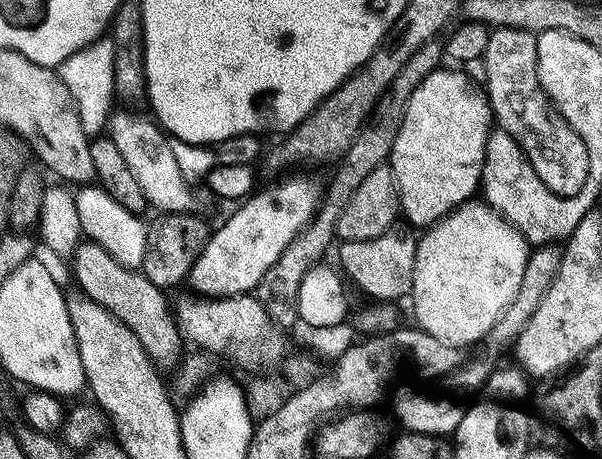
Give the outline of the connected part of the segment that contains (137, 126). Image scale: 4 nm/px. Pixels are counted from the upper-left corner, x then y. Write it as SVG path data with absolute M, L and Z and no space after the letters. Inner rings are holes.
M130 111L111 112L105 130L108 137L123 154L128 169L144 191L147 204L160 213L189 212L194 206L191 186L183 179L169 145L169 136L149 116Z

